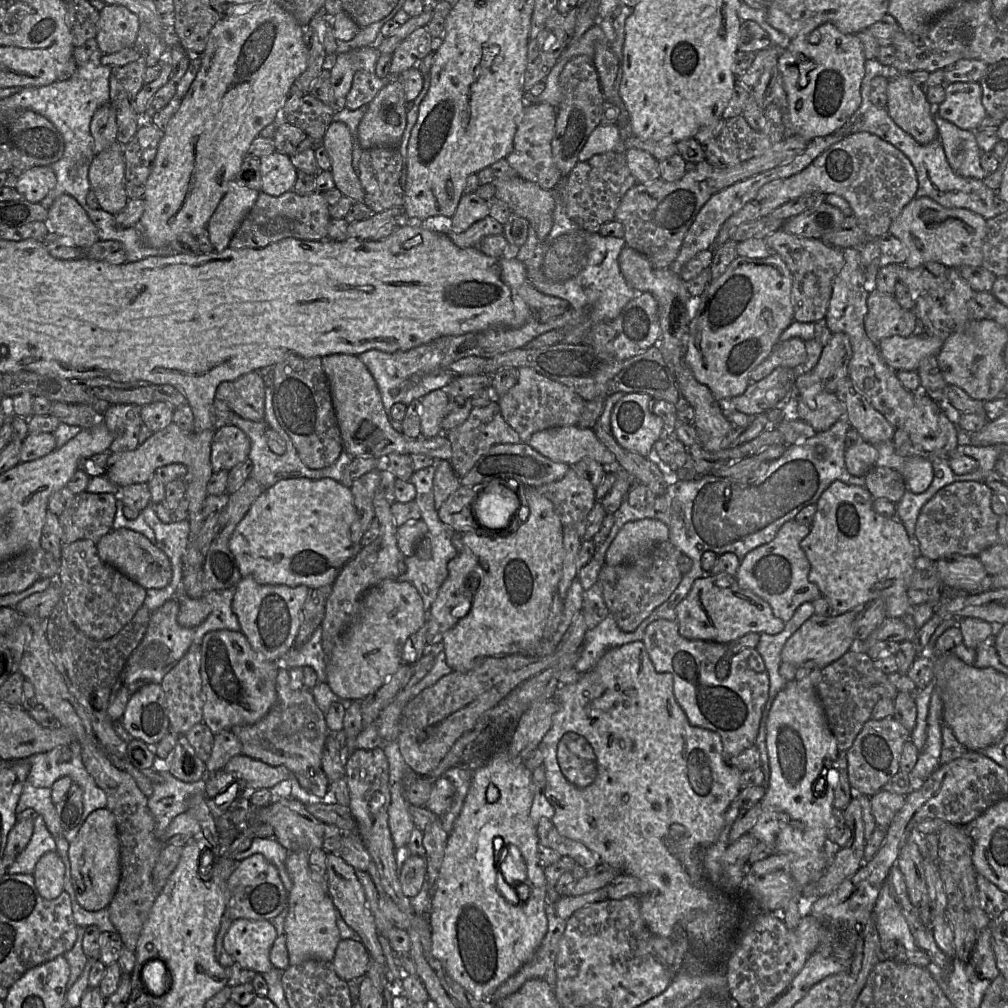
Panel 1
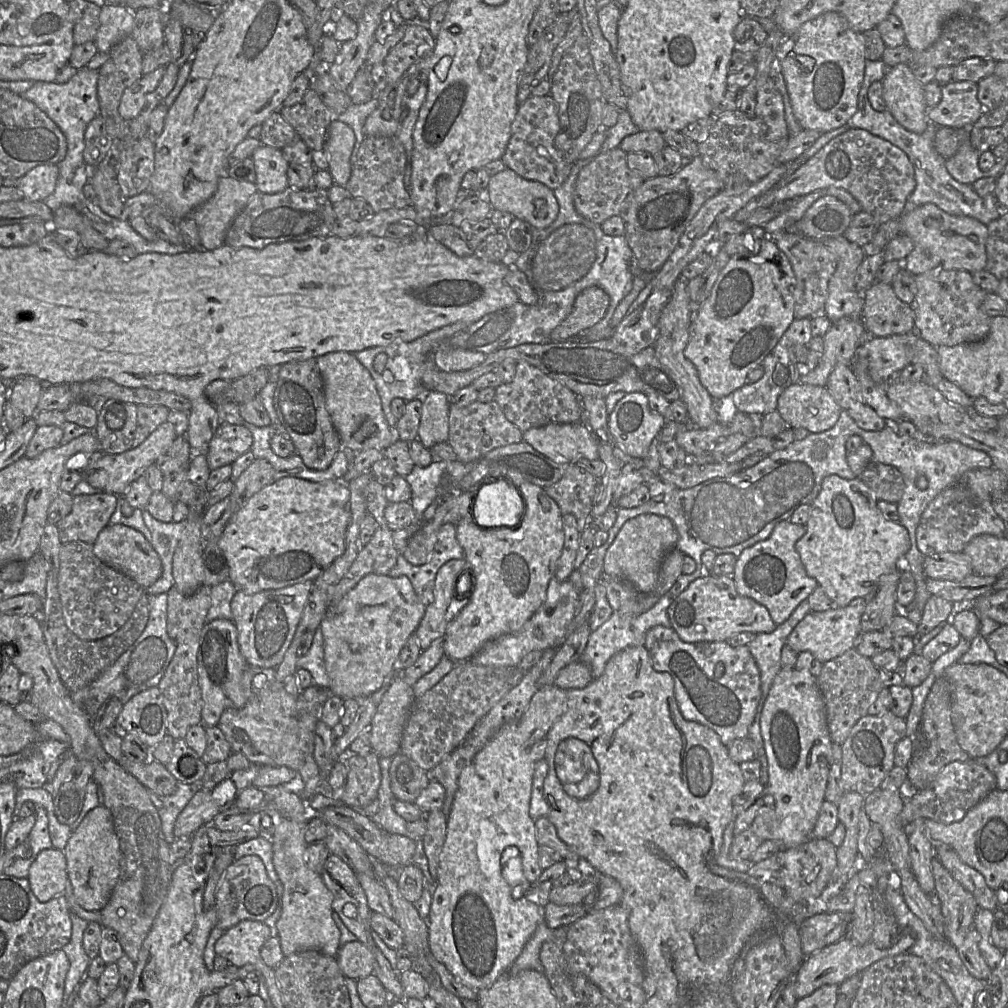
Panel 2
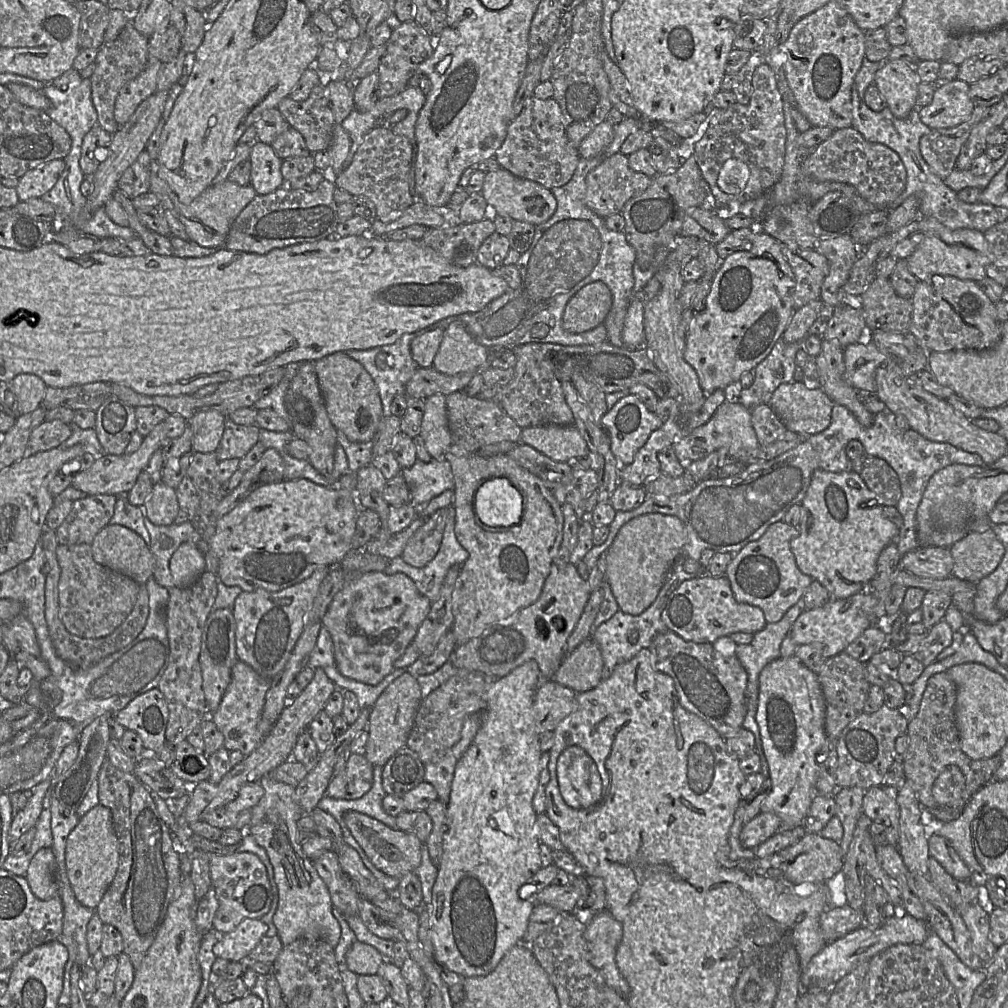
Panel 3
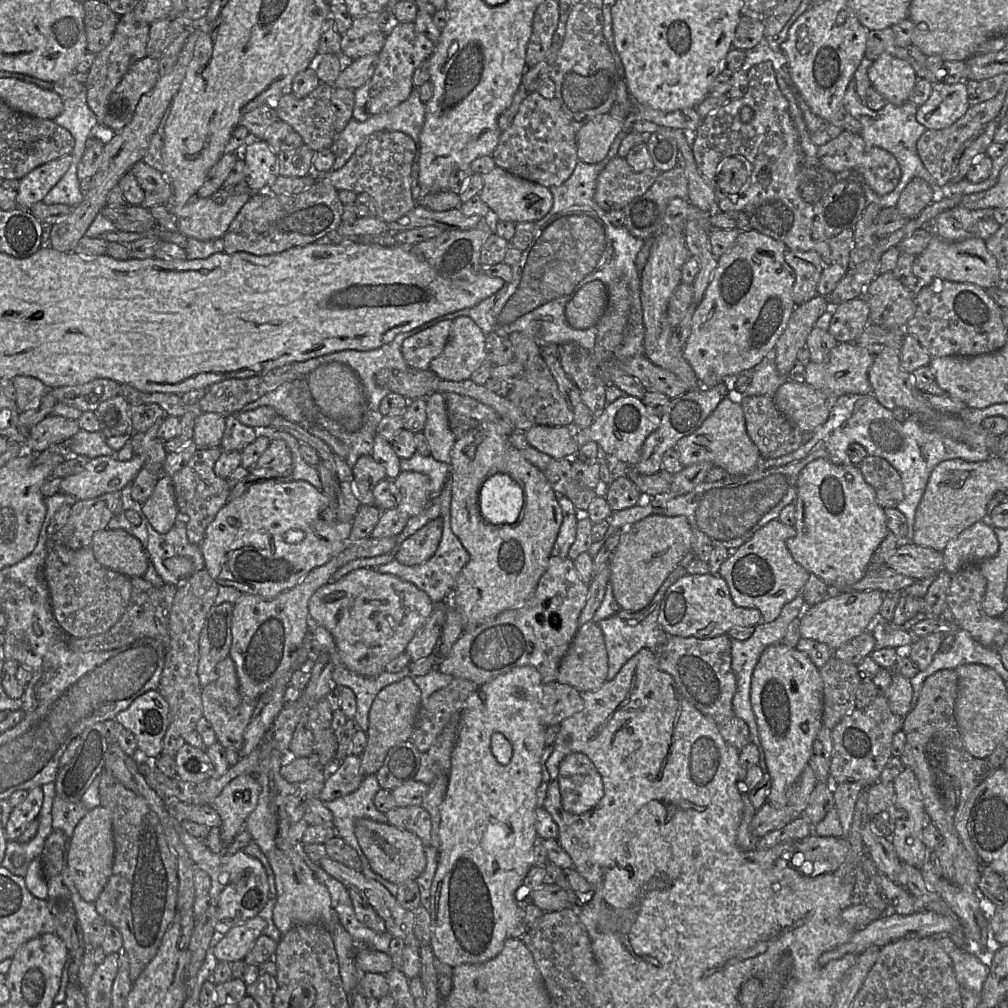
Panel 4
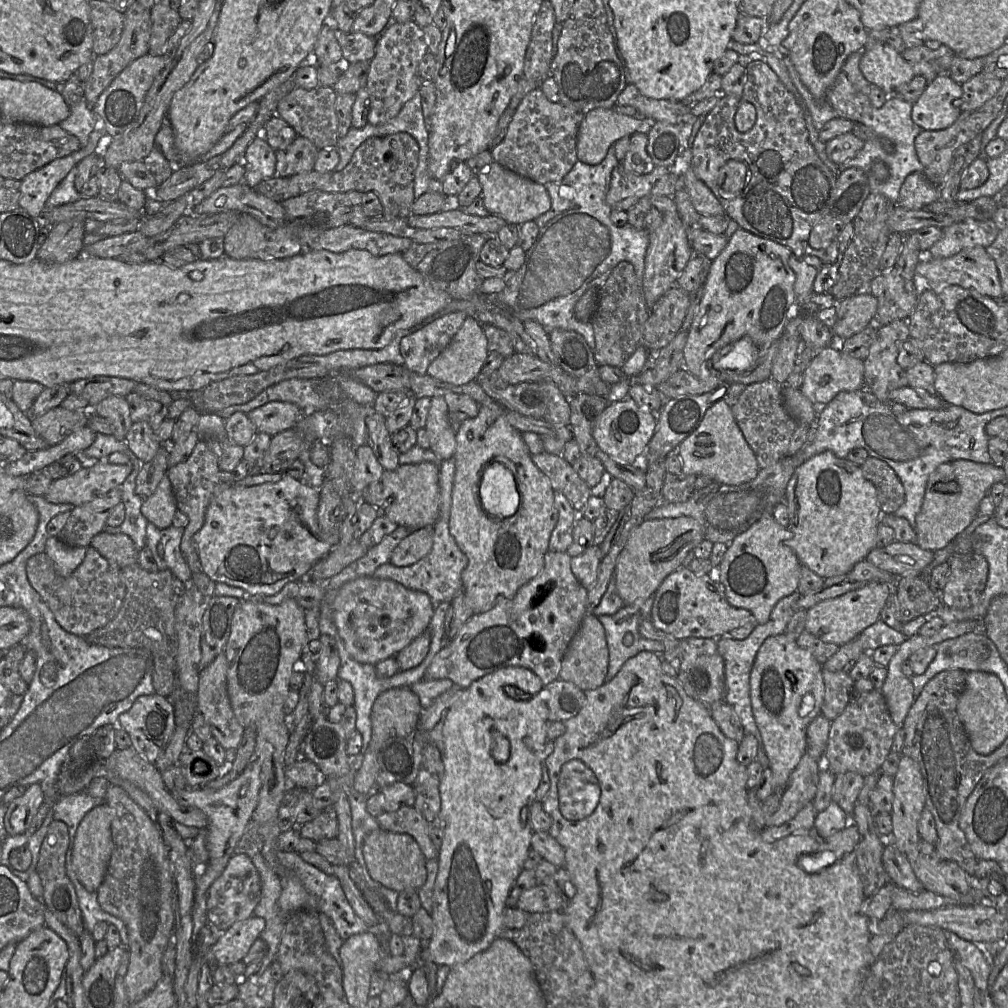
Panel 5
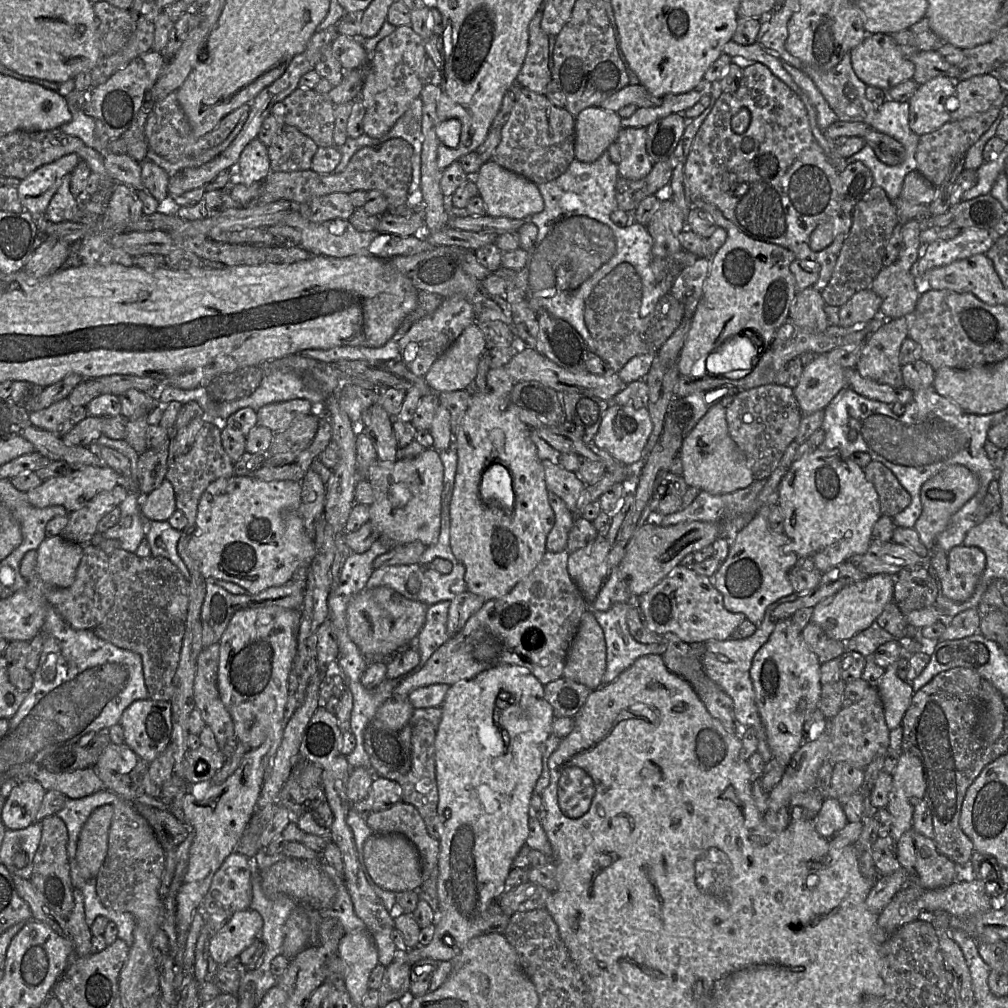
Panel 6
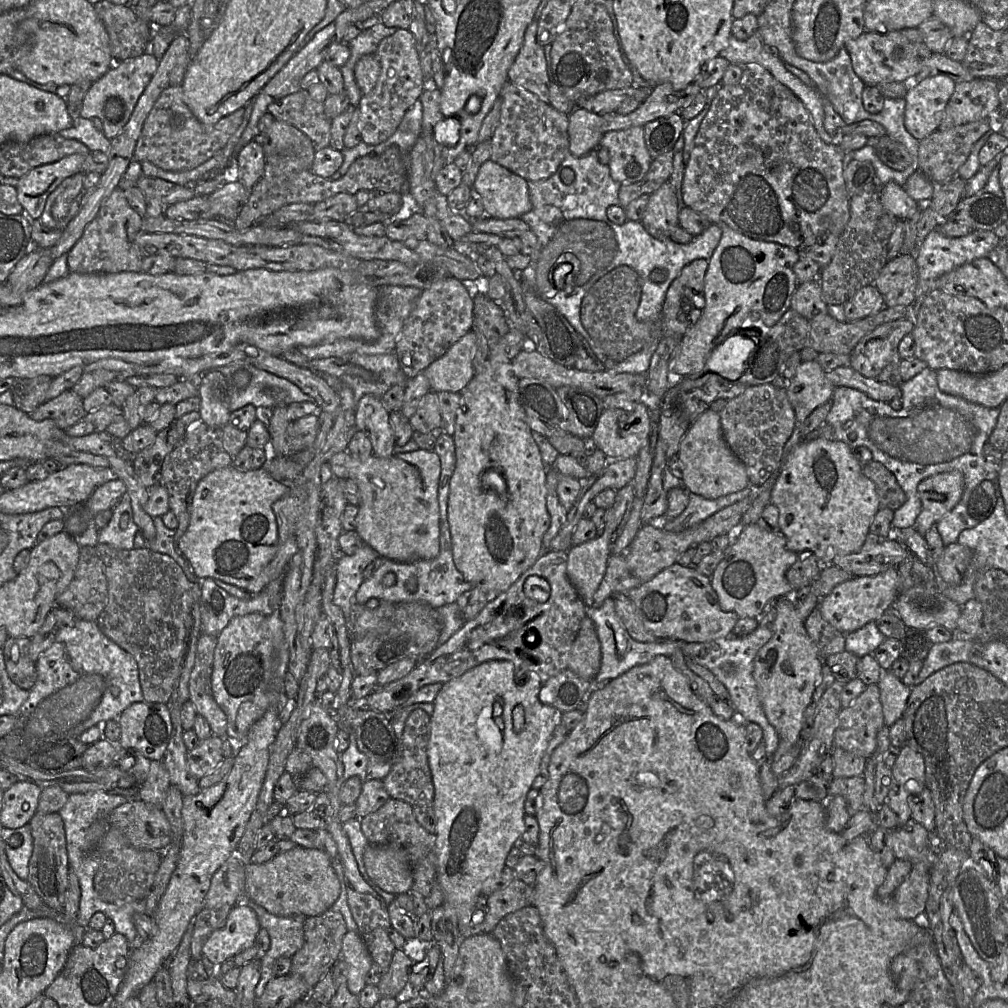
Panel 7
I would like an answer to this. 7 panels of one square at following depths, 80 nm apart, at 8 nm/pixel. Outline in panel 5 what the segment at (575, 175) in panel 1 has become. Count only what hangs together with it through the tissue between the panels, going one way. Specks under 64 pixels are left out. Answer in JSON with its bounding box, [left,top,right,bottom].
[606,163,670,211]

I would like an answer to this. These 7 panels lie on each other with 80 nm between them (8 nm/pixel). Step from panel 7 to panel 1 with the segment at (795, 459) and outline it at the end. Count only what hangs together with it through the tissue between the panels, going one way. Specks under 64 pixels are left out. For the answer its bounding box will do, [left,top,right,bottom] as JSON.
[800,481,915,618]

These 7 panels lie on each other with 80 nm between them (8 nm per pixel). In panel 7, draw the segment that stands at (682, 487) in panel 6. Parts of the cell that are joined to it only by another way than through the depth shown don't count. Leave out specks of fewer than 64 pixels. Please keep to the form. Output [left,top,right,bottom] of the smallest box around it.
[641,455,682,524]

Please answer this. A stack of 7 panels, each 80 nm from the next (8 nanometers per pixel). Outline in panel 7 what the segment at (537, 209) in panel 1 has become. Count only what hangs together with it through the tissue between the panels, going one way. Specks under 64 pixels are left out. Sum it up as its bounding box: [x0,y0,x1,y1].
[473,159,533,218]

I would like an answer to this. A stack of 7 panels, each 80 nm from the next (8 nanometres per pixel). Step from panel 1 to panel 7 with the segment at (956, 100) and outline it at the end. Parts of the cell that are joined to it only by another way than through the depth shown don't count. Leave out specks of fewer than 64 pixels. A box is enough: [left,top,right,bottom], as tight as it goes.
[904,75,956,140]

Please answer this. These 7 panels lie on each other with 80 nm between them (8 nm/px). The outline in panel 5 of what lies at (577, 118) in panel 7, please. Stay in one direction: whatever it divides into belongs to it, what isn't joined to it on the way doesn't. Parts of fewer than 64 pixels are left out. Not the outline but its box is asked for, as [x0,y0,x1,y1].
[577,108,655,165]

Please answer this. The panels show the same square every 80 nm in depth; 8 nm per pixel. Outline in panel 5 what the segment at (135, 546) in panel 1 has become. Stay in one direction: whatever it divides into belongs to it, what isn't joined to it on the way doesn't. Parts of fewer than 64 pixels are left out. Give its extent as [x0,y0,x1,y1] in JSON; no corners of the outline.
[90,531,139,568]

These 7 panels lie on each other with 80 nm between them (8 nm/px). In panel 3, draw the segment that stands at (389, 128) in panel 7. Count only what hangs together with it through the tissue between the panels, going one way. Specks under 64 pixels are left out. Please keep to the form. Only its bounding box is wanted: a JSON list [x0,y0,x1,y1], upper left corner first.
[377,20,435,99]

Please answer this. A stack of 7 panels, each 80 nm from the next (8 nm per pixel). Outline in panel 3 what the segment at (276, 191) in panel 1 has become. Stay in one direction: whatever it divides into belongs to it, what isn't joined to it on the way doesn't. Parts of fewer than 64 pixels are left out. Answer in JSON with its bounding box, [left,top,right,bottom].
[249,140,285,195]

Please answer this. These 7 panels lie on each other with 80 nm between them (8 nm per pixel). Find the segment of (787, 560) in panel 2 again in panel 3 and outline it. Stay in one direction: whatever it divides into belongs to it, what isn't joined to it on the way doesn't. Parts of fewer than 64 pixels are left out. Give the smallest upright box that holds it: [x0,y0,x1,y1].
[725,521,813,623]

